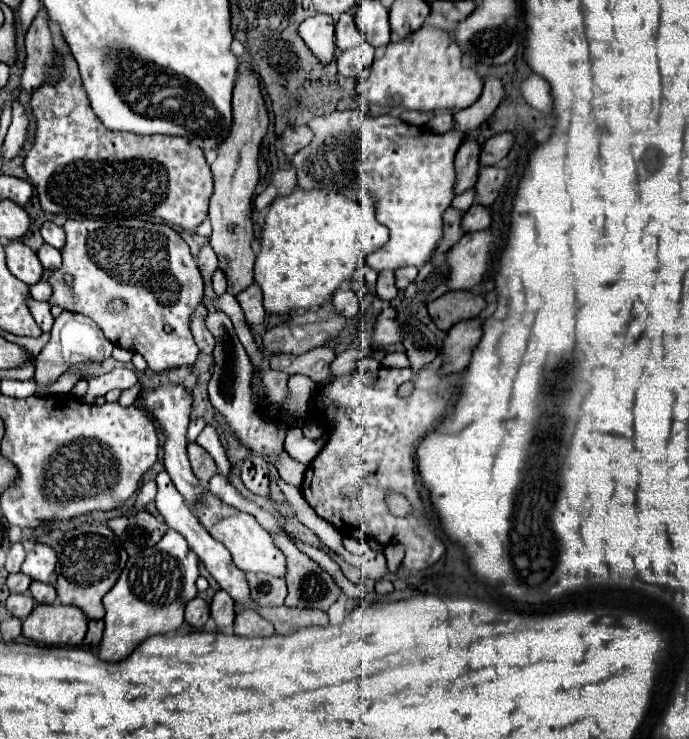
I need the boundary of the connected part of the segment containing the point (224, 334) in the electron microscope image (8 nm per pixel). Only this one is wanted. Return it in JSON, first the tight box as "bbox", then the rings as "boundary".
{"bbox":[206,312,306,486],"boundary":[[[210,312],[208,318],[206,318],[206,326],[210,330],[210,334],[216,338],[216,344],[214,344],[214,368],[212,368],[212,378],[208,382],[208,396],[210,396],[210,402],[212,406],[228,420],[228,424],[232,426],[232,430],[236,432],[236,436],[240,438],[240,442],[254,454],[258,456],[278,456],[276,460],[276,468],[278,468],[278,474],[280,478],[286,482],[286,484],[292,484],[292,486],[300,486],[302,480],[304,480],[304,470],[306,466],[292,460],[286,450],[284,450],[284,438],[286,438],[286,432],[288,428],[282,428],[282,422],[274,422],[270,418],[264,418],[260,416],[256,404],[252,402],[252,390],[250,390],[250,380],[252,380],[252,364],[250,364],[250,358],[244,350],[244,346],[240,344],[236,332],[234,332],[234,326],[230,322],[230,318],[222,312]]]}

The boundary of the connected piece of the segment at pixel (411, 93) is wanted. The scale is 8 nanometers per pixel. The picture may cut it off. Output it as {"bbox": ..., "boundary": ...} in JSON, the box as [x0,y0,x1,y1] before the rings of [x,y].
{"bbox":[358,24,482,112],"boundary":[[[424,24],[404,40],[390,42],[384,56],[374,60],[370,76],[358,84],[358,94],[370,104],[402,106],[418,112],[468,108],[482,94],[482,80],[476,72],[462,68],[462,50],[450,38],[448,32]]]}

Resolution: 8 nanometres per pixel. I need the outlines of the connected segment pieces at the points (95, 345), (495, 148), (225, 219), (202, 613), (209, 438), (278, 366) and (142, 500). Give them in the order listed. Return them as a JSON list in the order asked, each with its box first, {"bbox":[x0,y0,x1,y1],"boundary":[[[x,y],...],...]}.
[{"bbox":[34,310,114,396],"boundary":[[[64,310],[56,318],[56,322],[54,322],[54,326],[50,330],[50,336],[52,336],[50,342],[42,348],[42,352],[36,356],[36,362],[34,362],[34,366],[36,366],[36,376],[34,378],[36,378],[38,386],[40,386],[36,396],[44,396],[46,388],[62,372],[66,372],[70,366],[86,362],[86,358],[88,358],[88,362],[102,362],[102,360],[110,358],[110,354],[114,350],[114,344],[102,334],[102,330],[90,318],[86,318],[82,314],[76,314],[76,312],[66,312]]]},{"bbox":[480,132,514,166],"boundary":[[[502,132],[502,134],[488,138],[482,144],[480,164],[482,166],[494,166],[494,162],[500,162],[510,152],[512,144],[514,144],[514,134],[510,134],[510,132]]]},{"bbox":[210,70,268,294],"boundary":[[[246,70],[242,74],[240,84],[234,88],[232,98],[232,128],[230,134],[222,140],[218,146],[218,158],[212,164],[212,176],[214,176],[214,194],[210,198],[210,220],[212,220],[212,236],[210,244],[214,252],[222,258],[228,258],[228,292],[238,294],[254,280],[254,252],[250,248],[254,240],[254,228],[252,228],[252,196],[254,188],[258,184],[258,150],[260,142],[268,130],[268,112],[264,98],[260,94],[258,78],[252,70]]]},{"bbox":[184,598,210,628],"boundary":[[[194,598],[186,604],[186,610],[184,610],[184,620],[194,626],[194,628],[202,628],[206,624],[210,616],[210,608],[208,604],[202,600],[202,598]]]},{"bbox":[196,424,230,476],"boundary":[[[208,424],[208,426],[200,432],[200,436],[196,438],[196,442],[198,442],[206,452],[210,452],[210,456],[214,458],[214,462],[216,462],[216,466],[218,466],[218,472],[220,472],[222,476],[226,476],[228,470],[230,470],[230,462],[228,462],[226,452],[224,452],[224,448],[222,448],[222,444],[220,444],[220,438],[218,438],[216,428],[214,428],[212,424]]]},{"bbox":[270,348,334,382],"boundary":[[[312,348],[304,354],[276,354],[270,360],[272,370],[282,370],[288,374],[304,374],[314,382],[322,382],[330,374],[330,362],[334,360],[334,352],[330,348]]]},{"bbox":[136,480,156,508],"boundary":[[[146,480],[136,496],[136,508],[144,508],[148,502],[152,502],[156,496],[156,482],[154,480]]]}]

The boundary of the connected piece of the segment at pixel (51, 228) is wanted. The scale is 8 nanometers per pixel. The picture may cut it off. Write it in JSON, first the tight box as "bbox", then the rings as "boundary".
{"bbox":[42,222,66,250],"boundary":[[[44,222],[42,224],[42,238],[44,238],[46,244],[54,246],[56,250],[62,250],[64,248],[64,240],[66,240],[64,230],[60,226],[56,226],[54,222]]]}

